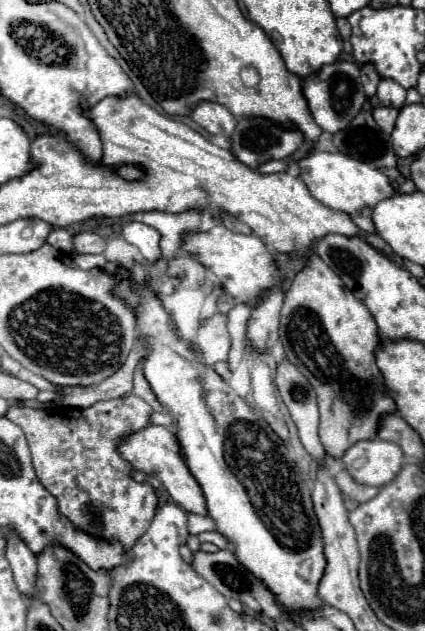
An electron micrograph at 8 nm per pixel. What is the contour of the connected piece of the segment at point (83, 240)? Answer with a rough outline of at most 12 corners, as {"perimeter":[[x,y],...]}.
{"perimeter":[[82,231],[74,237],[78,253],[104,253],[106,239]]}

